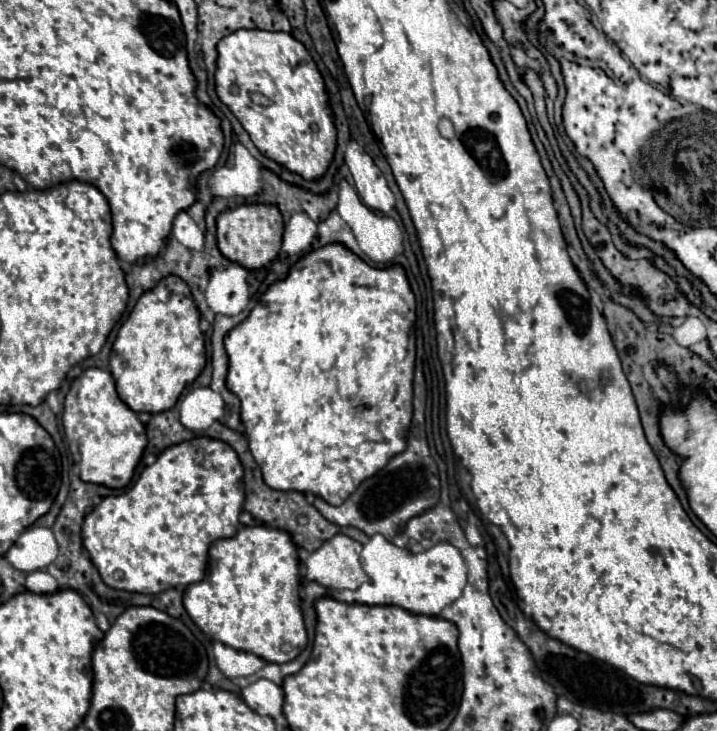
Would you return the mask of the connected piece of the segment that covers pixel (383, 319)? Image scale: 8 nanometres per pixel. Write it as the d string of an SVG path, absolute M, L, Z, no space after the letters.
M332 242L322 248L316 248L304 254L288 274L270 284L268 290L260 296L254 310L248 314L238 328L232 328L226 334L224 346L230 358L226 386L240 398L240 416L246 428L246 438L250 442L250 452L256 464L262 470L264 482L274 490L298 490L312 492L314 496L324 498L328 504L342 504L362 480L374 476L382 470L388 460L400 454L406 448L408 426L412 420L412 378L414 378L414 294L410 290L406 272L402 266L392 264L388 268L372 268L362 258L358 258L344 244Z

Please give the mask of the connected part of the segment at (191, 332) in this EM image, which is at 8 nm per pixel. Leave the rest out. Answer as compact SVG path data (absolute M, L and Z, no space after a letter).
M164 276L150 292L144 292L138 298L134 310L122 322L110 354L110 372L116 380L118 394L134 412L154 414L154 412L170 410L176 404L182 390L198 378L198 374L206 364L204 334L198 326L198 320L200 320L200 312L194 304L190 288L178 276Z

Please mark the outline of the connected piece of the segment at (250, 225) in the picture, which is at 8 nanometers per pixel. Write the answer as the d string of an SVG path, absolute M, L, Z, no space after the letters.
M240 204L236 208L222 212L216 220L216 228L220 252L228 260L242 264L248 270L256 270L268 266L278 256L282 246L284 220L278 208L274 208L272 204Z

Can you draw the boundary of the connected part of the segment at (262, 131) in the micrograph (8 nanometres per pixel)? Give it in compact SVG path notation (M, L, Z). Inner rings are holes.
M238 30L224 36L218 42L216 60L216 94L230 108L230 112L240 120L244 130L250 134L256 148L306 180L320 178L332 162L336 150L336 126L332 112L328 108L328 96L324 90L324 80L310 58L302 42L292 38L288 32L266 32L266 30Z

